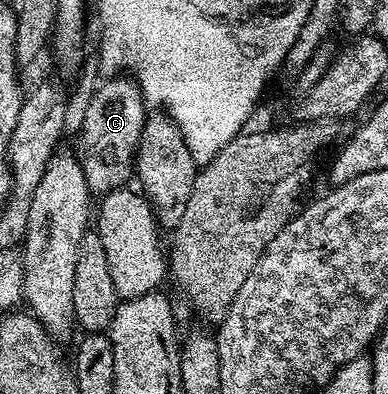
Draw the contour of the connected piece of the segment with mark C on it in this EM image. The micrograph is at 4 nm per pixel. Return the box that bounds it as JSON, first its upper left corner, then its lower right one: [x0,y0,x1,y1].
[79,77,146,197]

